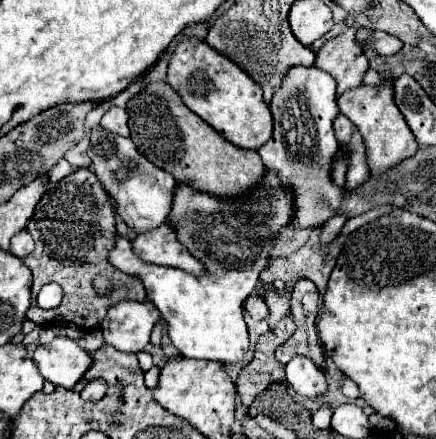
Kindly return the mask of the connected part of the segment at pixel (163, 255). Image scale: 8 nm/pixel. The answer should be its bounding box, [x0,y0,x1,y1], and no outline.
[133,226,205,276]

